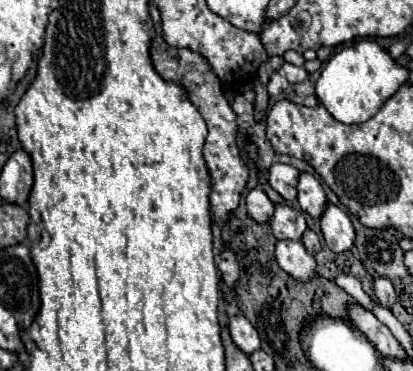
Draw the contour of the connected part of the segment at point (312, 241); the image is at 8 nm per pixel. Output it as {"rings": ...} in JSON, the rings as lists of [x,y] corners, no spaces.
{"rings":[[[307,230],[307,232],[305,232],[305,236],[303,236],[303,240],[301,240],[301,242],[305,244],[305,248],[307,248],[311,254],[317,254],[317,252],[321,250],[321,242],[319,242],[317,234],[315,234],[315,232],[311,232],[311,230]]]}

